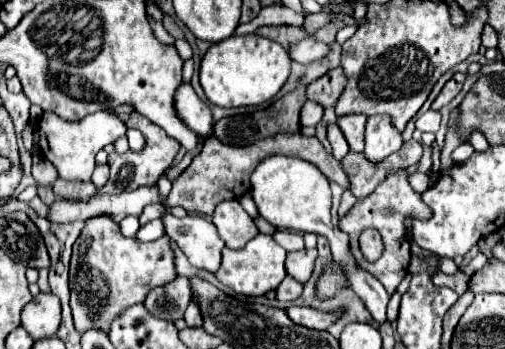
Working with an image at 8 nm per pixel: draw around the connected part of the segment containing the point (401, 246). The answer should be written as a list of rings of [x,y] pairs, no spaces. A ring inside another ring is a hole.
[[[397,170],[385,176],[385,180],[375,188],[375,192],[363,200],[359,200],[341,220],[339,220],[339,230],[343,230],[349,236],[349,248],[351,254],[357,262],[359,268],[367,270],[369,274],[373,274],[389,294],[395,294],[399,282],[403,280],[403,276],[407,274],[407,266],[411,260],[411,246],[405,238],[405,220],[407,218],[421,218],[427,212],[431,212],[427,208],[427,204],[421,200],[421,194],[417,194],[411,186],[409,186],[409,172],[407,170]],[[365,228],[375,228],[381,232],[383,242],[385,242],[385,252],[377,262],[367,262],[363,260],[363,254],[359,250],[359,234]]]

